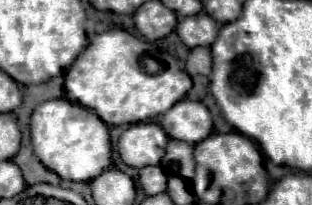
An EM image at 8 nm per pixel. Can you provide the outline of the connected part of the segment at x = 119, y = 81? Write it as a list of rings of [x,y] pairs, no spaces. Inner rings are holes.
[[[114,29],[96,35],[88,47],[66,71],[66,97],[92,109],[106,125],[126,125],[146,121],[160,113],[166,113],[174,103],[186,97],[192,87],[192,79],[178,67],[172,55],[156,51],[144,39],[130,35],[128,31]],[[166,57],[166,67],[158,73],[148,73],[146,65],[150,59]]]

